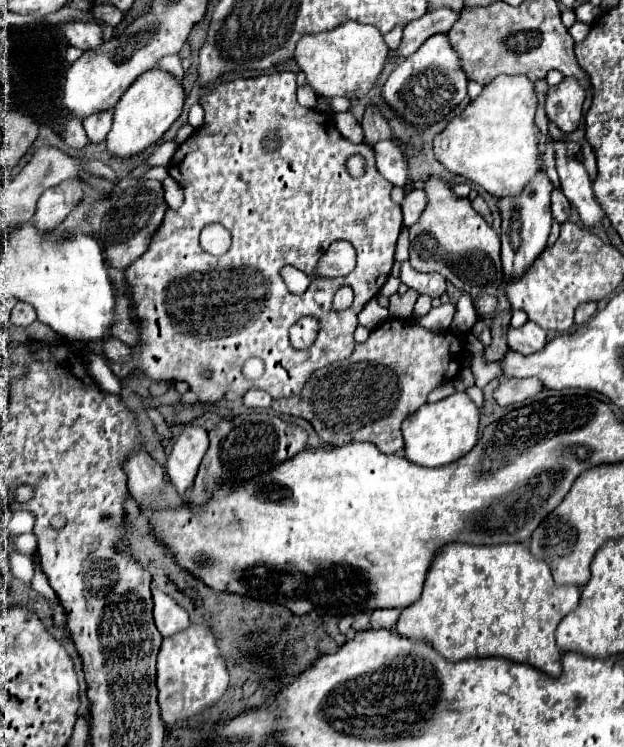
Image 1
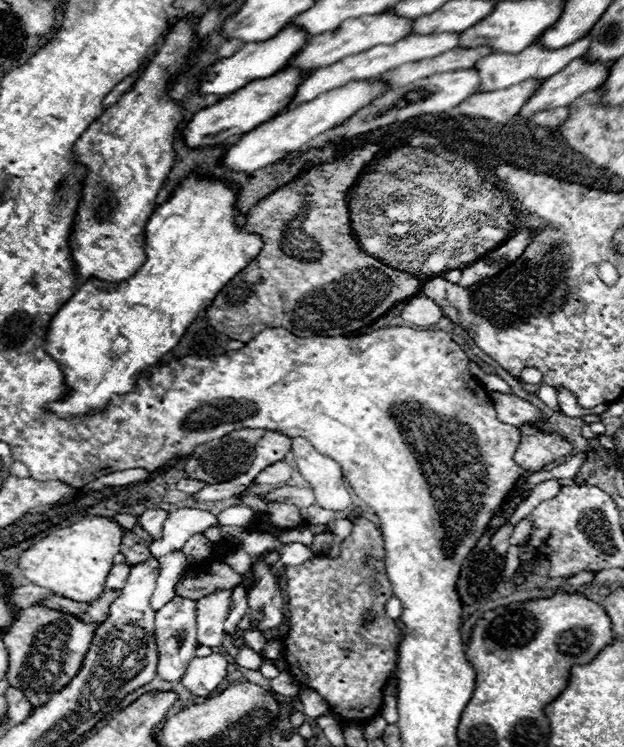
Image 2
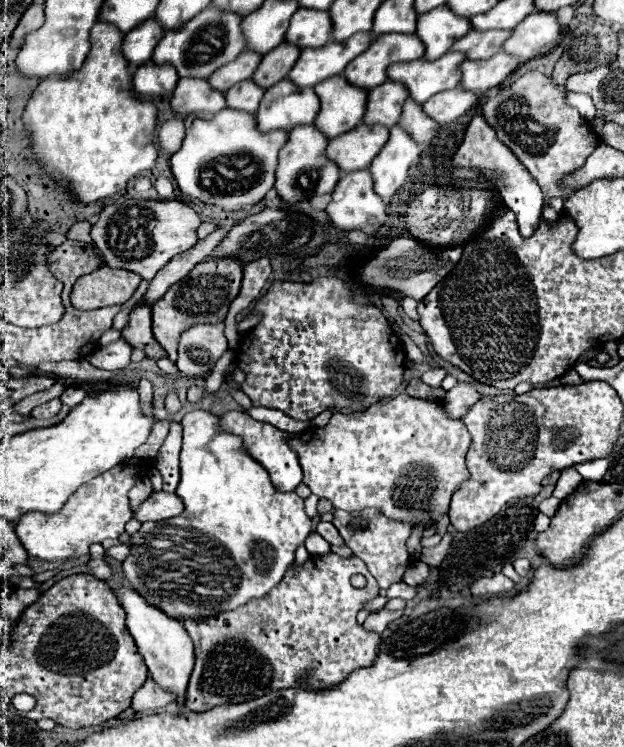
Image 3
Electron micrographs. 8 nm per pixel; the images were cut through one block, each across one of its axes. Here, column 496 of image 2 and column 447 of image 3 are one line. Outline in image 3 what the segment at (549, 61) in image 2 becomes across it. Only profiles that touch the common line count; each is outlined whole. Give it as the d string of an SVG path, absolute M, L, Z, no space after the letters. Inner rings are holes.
M446 52L438 60L416 60L416 62L402 62L400 66L388 68L388 78L404 82L410 90L410 96L424 104L428 98L432 98L438 92L452 90L460 84L460 64L464 62L464 54Z

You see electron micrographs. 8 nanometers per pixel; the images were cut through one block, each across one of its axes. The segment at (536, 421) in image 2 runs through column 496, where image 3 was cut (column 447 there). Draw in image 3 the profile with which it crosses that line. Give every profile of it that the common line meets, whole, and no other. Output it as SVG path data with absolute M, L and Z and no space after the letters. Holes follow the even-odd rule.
M458 384L450 392L446 392L446 398L442 402L444 410L448 412L450 418L460 418L468 412L468 408L480 400L480 394L468 386L468 384Z

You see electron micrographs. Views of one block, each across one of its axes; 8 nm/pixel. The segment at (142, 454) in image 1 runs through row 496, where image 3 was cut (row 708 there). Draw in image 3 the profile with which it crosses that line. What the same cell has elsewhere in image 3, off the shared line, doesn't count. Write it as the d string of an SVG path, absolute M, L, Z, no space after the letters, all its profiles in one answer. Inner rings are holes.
M148 678L144 682L144 686L140 690L136 690L134 698L132 698L132 708L136 712L146 712L146 710L158 710L164 708L166 704L174 702L176 696L164 688L160 688L152 678Z

